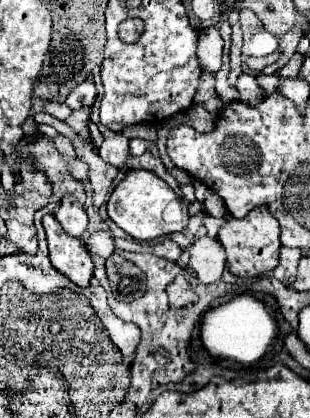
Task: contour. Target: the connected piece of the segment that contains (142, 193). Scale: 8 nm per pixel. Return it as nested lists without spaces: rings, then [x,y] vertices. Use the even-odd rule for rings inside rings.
[[[131,170],[127,176],[115,186],[107,204],[109,218],[123,228],[129,236],[137,240],[155,240],[159,236],[167,236],[187,228],[189,212],[187,204],[169,188],[165,180],[155,176],[149,170]]]

